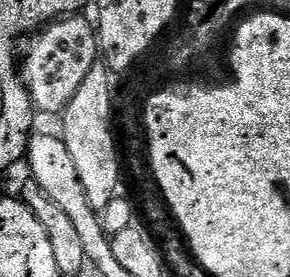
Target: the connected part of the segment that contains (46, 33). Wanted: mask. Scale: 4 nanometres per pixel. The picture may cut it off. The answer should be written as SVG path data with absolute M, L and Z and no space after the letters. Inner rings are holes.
M84 16L61 18L49 22L23 43L22 61L19 63L20 79L39 113L41 110L44 114L63 115L70 100L74 100L78 88L82 88L82 80L90 76L90 68L98 65L98 30L89 22Z

